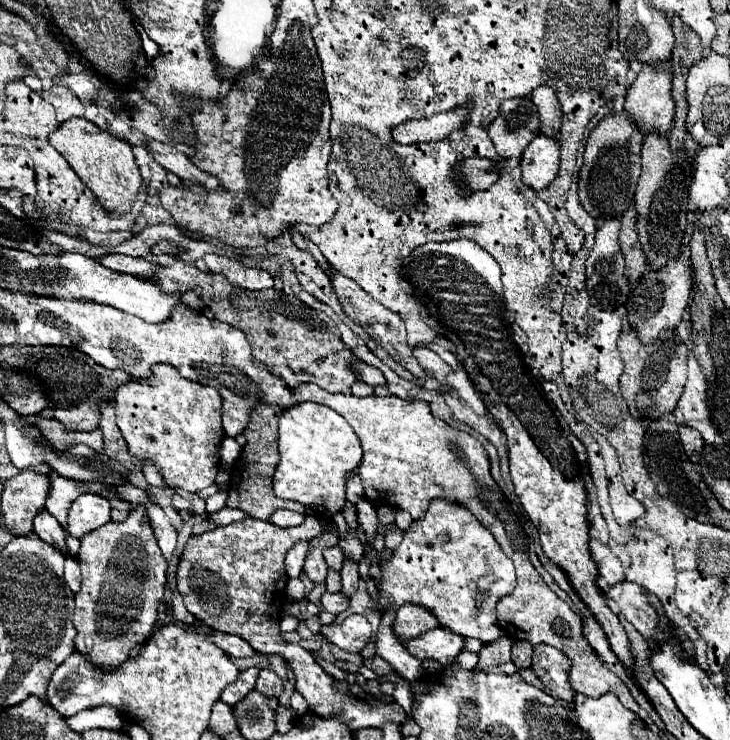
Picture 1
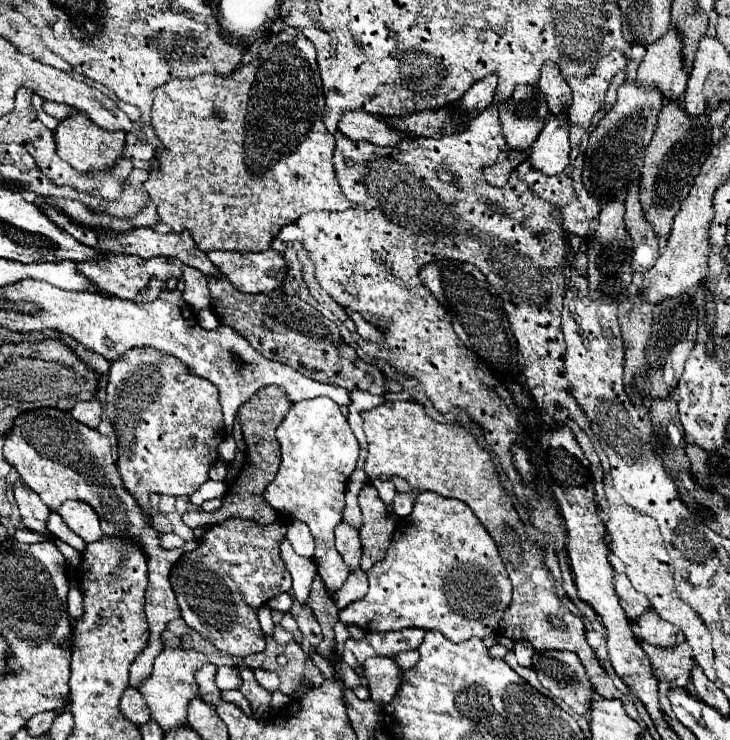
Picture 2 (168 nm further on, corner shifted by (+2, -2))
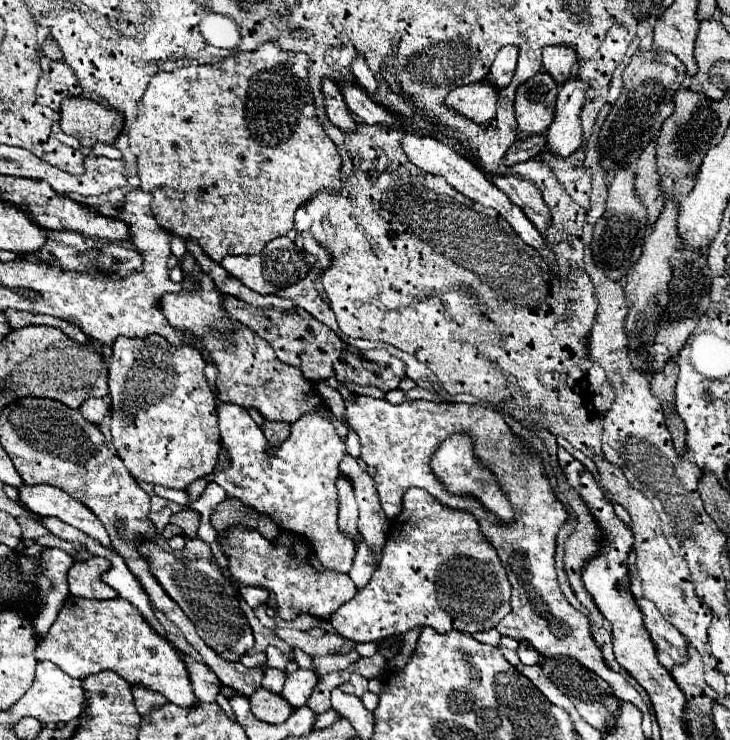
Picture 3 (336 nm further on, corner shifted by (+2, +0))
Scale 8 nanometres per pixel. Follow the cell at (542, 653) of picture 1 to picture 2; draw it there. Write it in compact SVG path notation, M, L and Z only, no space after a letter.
M536 651L532 667L552 695L566 701L574 713L588 715L594 687L578 655L572 651Z

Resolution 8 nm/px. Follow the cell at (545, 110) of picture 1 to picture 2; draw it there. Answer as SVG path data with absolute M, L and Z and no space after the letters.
M546 61L542 65L542 75L538 79L540 91L546 95L550 113L556 115L558 111L566 111L572 101L572 91L568 83L564 81L560 69L554 65L554 61Z

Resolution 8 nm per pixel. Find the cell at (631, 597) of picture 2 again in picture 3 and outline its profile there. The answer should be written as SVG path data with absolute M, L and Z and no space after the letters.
M634 597L634 599L638 609L644 615L644 627L650 633L652 641L658 645L658 649L668 653L676 661L682 661L688 645L686 637L662 617L658 607L650 599L644 599L644 597Z

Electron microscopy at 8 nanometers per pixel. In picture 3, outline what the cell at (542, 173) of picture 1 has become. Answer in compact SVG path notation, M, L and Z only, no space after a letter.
M570 79L560 85L556 99L556 117L546 129L544 137L550 153L558 157L570 157L582 145L580 109L584 103L584 83Z

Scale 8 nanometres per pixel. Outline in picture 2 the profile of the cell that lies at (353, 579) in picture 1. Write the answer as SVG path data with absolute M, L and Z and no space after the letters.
M342 521L336 527L336 549L342 555L344 563L350 567L350 571L360 567L362 547L360 547L360 539L358 539L358 529L346 521Z

